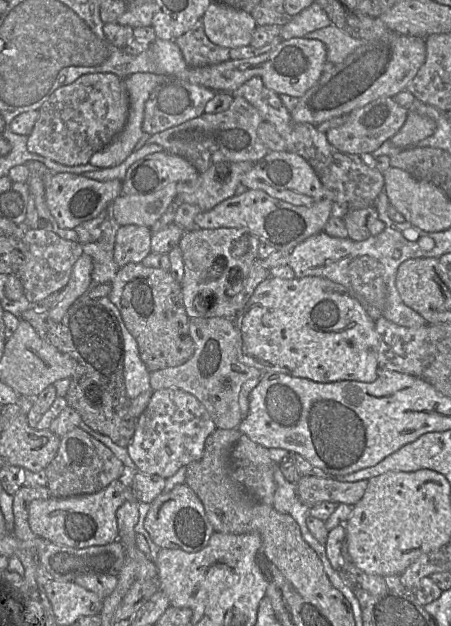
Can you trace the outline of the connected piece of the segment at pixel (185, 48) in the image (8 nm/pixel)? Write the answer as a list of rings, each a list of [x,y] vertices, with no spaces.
[[[202,17],[174,42],[188,67],[204,67],[230,60],[230,49],[212,43],[205,34]]]

